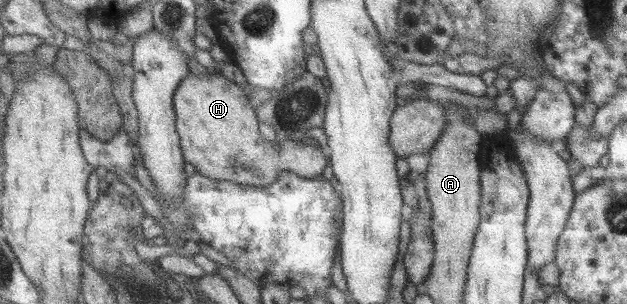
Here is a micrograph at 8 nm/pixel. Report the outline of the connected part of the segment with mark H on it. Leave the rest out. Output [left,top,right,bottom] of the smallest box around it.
[176,71,330,188]

